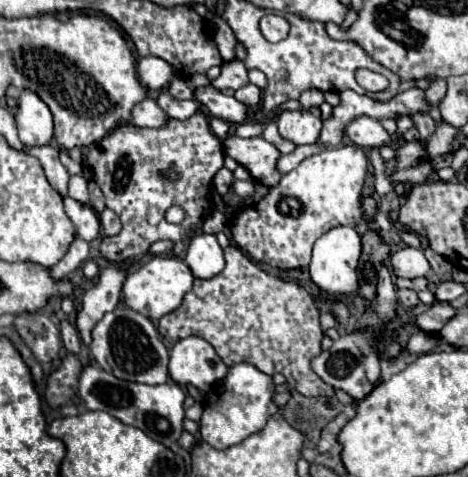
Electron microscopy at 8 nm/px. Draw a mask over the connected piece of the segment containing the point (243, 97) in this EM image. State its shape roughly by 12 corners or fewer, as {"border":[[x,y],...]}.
{"border":[[249,83],[235,91],[241,103],[259,105],[261,89]]}

